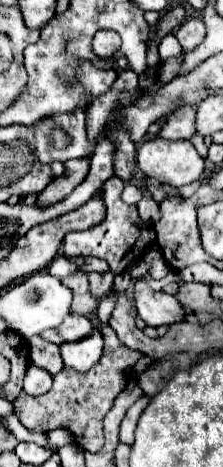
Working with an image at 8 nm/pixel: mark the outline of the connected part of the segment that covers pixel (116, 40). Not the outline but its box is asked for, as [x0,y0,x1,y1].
[93,31,121,57]

